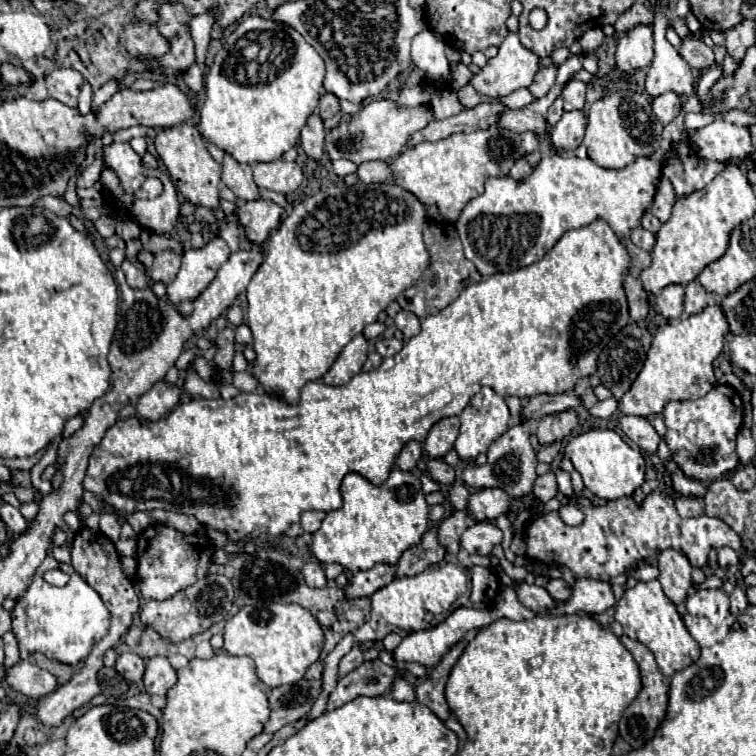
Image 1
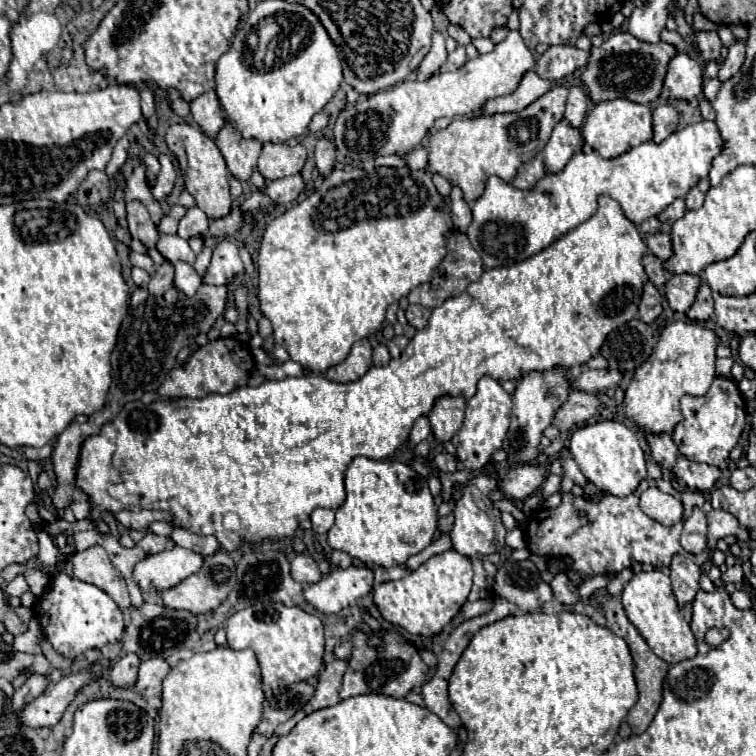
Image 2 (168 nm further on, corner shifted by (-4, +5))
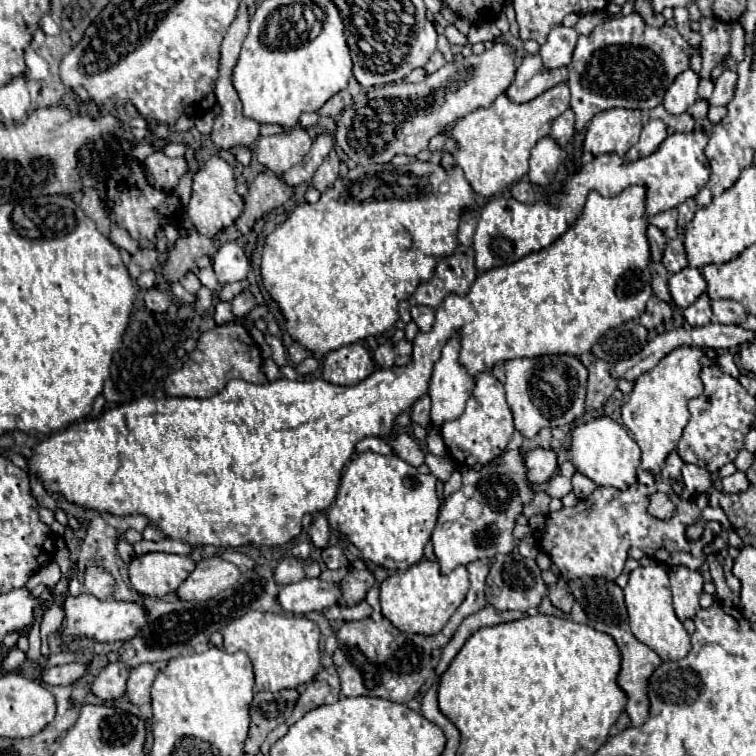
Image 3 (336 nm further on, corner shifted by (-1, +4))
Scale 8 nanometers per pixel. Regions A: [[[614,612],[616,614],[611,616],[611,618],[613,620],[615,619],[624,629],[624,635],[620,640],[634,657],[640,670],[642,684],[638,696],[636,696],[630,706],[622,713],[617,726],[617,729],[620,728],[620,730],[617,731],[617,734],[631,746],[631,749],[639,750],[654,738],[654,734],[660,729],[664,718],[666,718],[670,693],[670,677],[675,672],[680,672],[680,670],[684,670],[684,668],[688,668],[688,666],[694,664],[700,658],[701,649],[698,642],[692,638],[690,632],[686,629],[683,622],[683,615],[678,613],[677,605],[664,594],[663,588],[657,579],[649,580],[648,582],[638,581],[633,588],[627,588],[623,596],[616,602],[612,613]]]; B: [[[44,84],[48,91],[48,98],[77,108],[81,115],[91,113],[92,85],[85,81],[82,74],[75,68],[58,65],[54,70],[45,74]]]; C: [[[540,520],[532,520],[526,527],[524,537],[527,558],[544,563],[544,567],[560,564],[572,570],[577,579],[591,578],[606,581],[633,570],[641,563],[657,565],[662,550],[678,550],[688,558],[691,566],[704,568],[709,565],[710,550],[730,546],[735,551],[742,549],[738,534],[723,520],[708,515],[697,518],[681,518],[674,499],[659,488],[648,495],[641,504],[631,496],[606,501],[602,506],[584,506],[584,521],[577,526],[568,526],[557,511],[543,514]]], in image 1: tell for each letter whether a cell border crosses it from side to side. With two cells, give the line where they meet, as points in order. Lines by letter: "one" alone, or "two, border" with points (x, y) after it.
A: two, border (624, 635), (640, 641), (653, 655), (657, 667), (669, 678)
B: two, border (85, 81), (79, 88), (77, 107)
C: one

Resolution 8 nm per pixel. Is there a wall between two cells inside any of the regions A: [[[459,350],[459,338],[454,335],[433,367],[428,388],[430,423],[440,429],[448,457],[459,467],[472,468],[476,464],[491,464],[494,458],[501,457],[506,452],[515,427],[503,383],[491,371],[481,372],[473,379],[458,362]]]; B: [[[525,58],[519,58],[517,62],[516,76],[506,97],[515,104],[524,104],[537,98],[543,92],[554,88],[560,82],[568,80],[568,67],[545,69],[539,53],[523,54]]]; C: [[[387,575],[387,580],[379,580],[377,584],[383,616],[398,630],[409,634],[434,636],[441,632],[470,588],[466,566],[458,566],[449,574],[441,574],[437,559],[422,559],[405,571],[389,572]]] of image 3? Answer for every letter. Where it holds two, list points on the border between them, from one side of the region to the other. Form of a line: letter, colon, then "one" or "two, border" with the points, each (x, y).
A: two, border (476, 379), (463, 411), (455, 419), (446, 421), (440, 428)
B: one
C: one

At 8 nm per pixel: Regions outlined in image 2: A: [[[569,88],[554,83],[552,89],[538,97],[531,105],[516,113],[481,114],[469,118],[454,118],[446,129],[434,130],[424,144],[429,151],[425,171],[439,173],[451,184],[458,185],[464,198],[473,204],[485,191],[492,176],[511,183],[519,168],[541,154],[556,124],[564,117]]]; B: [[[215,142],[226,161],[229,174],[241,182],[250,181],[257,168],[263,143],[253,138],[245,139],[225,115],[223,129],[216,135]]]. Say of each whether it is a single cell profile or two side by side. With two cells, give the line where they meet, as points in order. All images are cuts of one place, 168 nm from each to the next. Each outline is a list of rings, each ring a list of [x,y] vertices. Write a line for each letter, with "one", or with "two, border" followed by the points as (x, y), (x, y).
A: one
B: one

